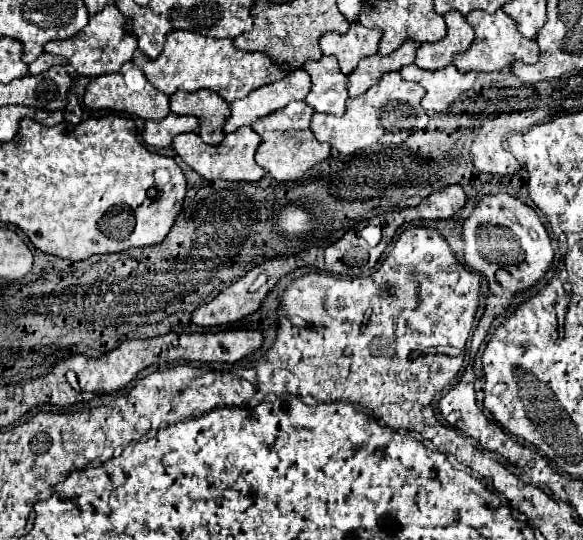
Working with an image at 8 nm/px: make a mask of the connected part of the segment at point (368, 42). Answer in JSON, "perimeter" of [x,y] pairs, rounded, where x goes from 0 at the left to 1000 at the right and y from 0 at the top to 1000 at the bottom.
{"perimeter":[[[605,43],[592,65],[585,61],[557,61],[547,76],[554,102],[575,102],[581,109],[581,124],[592,139],[605,135],[612,117],[623,106],[636,106],[647,98],[647,83],[654,72],[654,54],[630,54],[616,43]]]}

